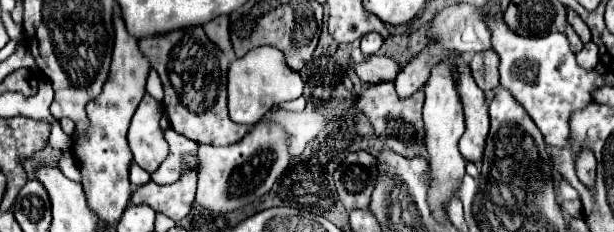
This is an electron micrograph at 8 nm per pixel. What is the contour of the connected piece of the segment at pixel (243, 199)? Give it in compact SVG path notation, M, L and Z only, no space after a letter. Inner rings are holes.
M261 121L239 143L227 147L199 145L197 155L201 159L201 169L197 185L197 203L213 213L229 213L265 195L291 161L285 137L287 133L279 125Z

